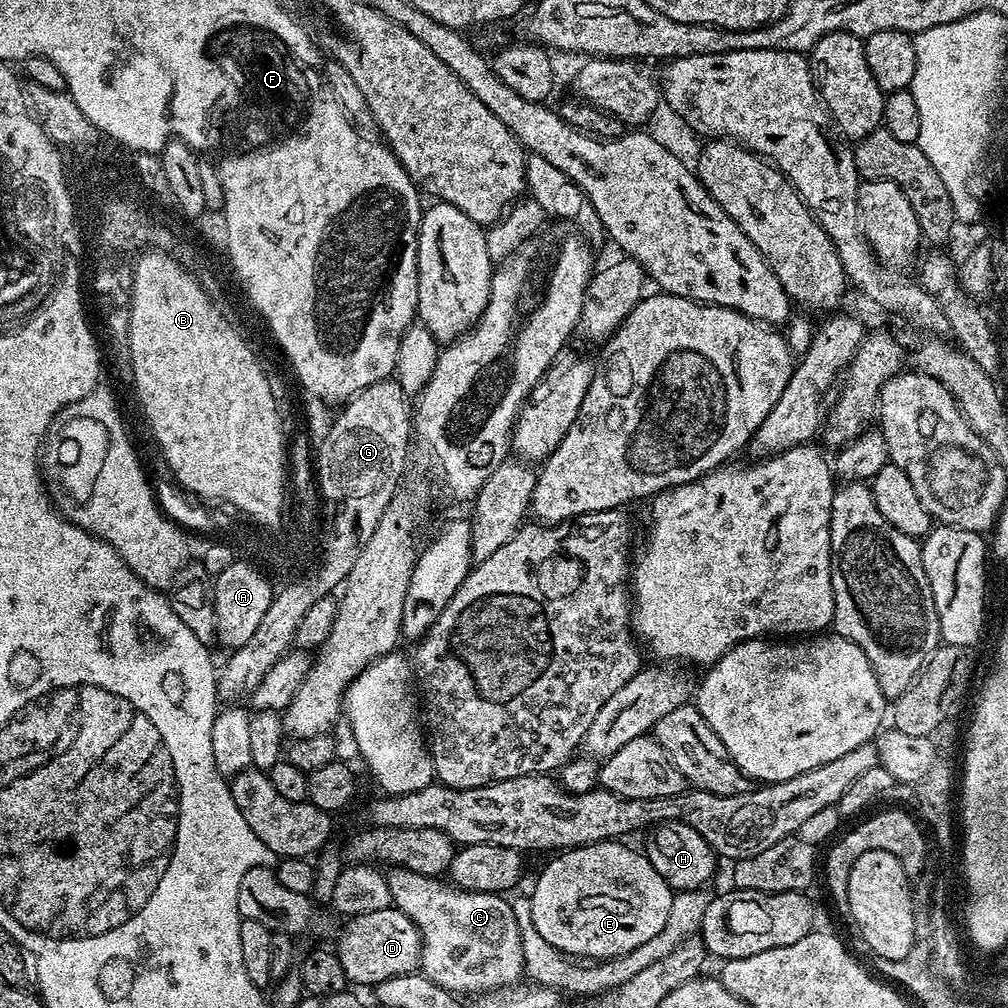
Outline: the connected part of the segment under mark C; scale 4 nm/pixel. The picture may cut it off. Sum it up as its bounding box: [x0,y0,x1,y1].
[384,867,524,994]

